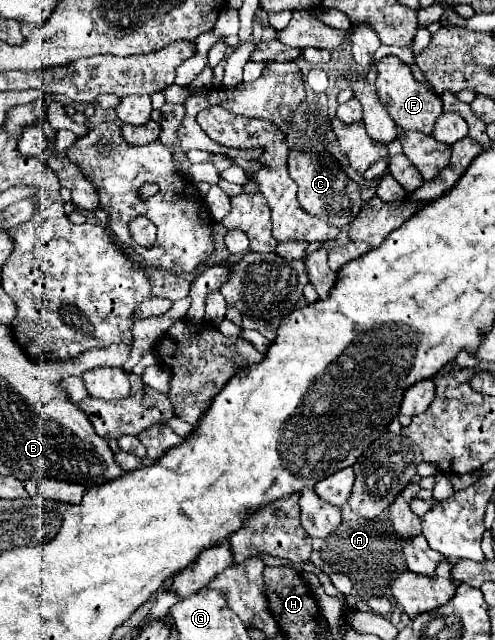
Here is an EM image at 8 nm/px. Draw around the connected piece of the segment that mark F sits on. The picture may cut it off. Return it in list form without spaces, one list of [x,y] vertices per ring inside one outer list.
[[[382,57],[380,59],[380,69],[376,77],[376,87],[378,87],[378,97],[382,105],[388,109],[390,117],[396,119],[396,123],[404,131],[420,131],[420,133],[432,133],[432,125],[442,113],[442,101],[438,95],[434,95],[426,85],[420,85],[414,77],[410,67],[400,61],[398,57]]]

